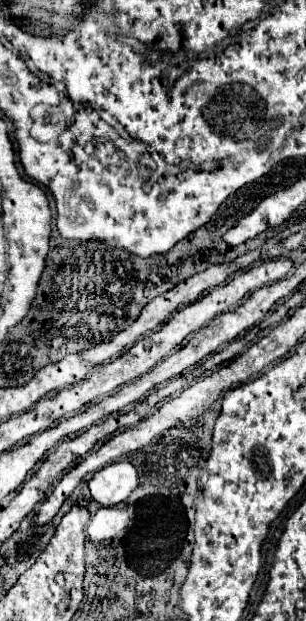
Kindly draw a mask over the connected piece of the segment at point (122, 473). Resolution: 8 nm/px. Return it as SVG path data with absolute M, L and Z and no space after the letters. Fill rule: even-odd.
M114 462L98 470L88 482L92 498L102 506L116 506L124 502L138 486L136 468L130 462Z

